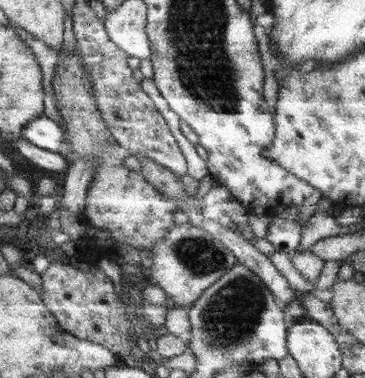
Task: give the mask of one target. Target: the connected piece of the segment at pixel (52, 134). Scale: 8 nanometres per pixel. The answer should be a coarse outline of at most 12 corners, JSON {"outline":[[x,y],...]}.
{"outline":[[45,115],[29,122],[23,137],[57,153],[66,148],[65,130]]}

